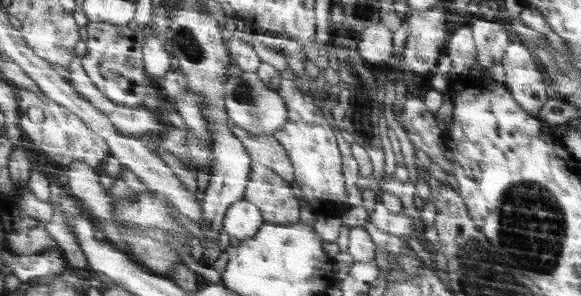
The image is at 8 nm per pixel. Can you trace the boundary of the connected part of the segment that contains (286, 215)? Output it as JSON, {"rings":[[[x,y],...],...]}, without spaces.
{"rings":[[[252,161],[244,199],[261,210],[266,223],[296,224],[300,218],[300,202],[290,184],[263,164]]]}

